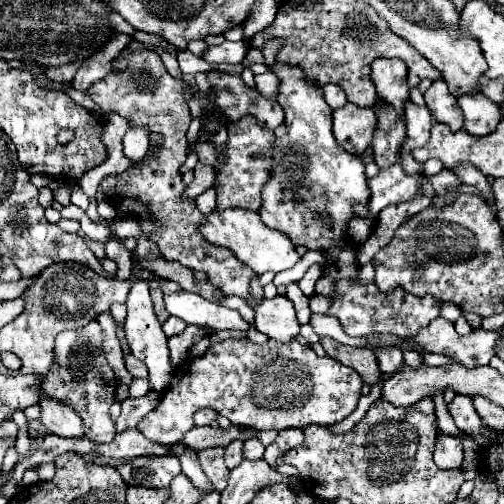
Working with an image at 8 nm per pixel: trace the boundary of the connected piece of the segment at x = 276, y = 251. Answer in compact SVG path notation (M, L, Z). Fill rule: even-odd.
M226 209L222 213L214 211L206 217L206 223L200 227L200 233L208 243L230 249L234 257L244 265L248 265L256 275L262 275L266 271L278 273L290 269L302 259L290 237L282 231L270 229L256 211L244 211L244 209Z

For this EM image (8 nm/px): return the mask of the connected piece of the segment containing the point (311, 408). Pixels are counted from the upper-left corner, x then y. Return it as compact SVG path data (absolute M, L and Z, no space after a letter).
M216 341L210 345L208 353L196 359L186 359L182 365L174 369L174 377L170 381L170 387L164 391L160 405L150 411L136 429L160 445L174 445L180 441L180 437L192 429L192 415L202 409L210 407L218 415L224 415L232 425L238 427L254 427L254 429L286 429L286 427L300 427L302 425L334 425L342 419L346 419L358 405L360 399L360 387L362 379L360 375L340 361L332 357L318 357L310 345L302 345L298 341L292 341L290 345L268 341L264 345L256 345L252 341Z

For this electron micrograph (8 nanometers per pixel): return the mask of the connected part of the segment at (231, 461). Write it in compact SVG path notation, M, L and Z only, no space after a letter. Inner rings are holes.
M230 441L228 445L226 445L226 455L224 455L224 459L226 459L226 465L228 465L228 469L234 469L234 467L238 467L240 463L242 463L242 441Z

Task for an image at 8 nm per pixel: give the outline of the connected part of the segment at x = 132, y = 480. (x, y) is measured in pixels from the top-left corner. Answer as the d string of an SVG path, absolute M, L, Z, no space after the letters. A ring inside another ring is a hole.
M174 455L168 457L136 457L126 463L118 463L116 471L128 485L144 487L168 487L180 473L180 461Z

